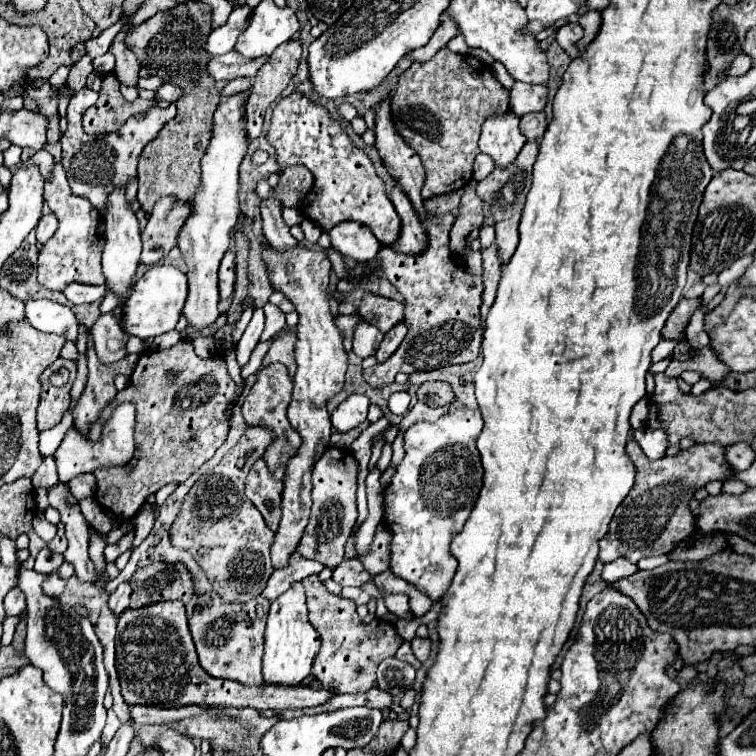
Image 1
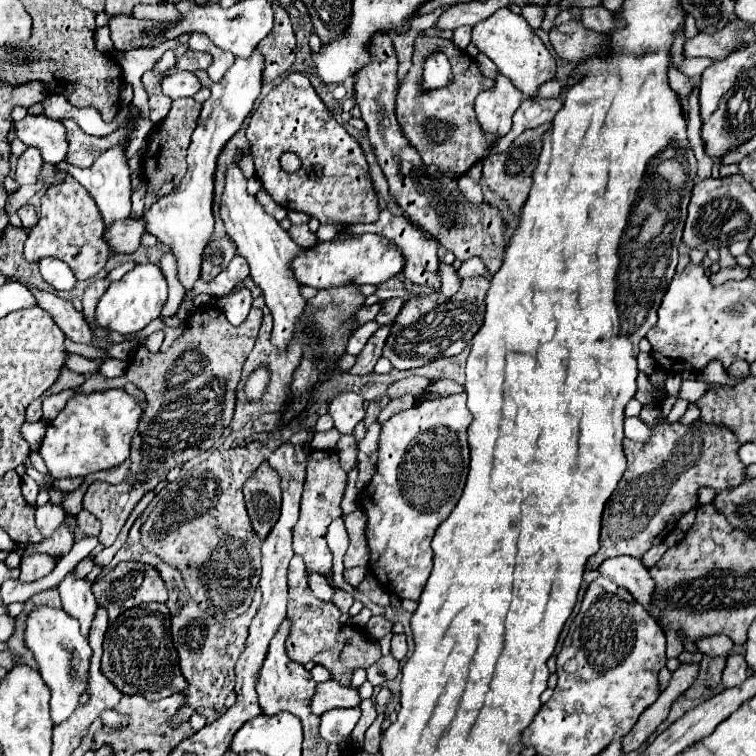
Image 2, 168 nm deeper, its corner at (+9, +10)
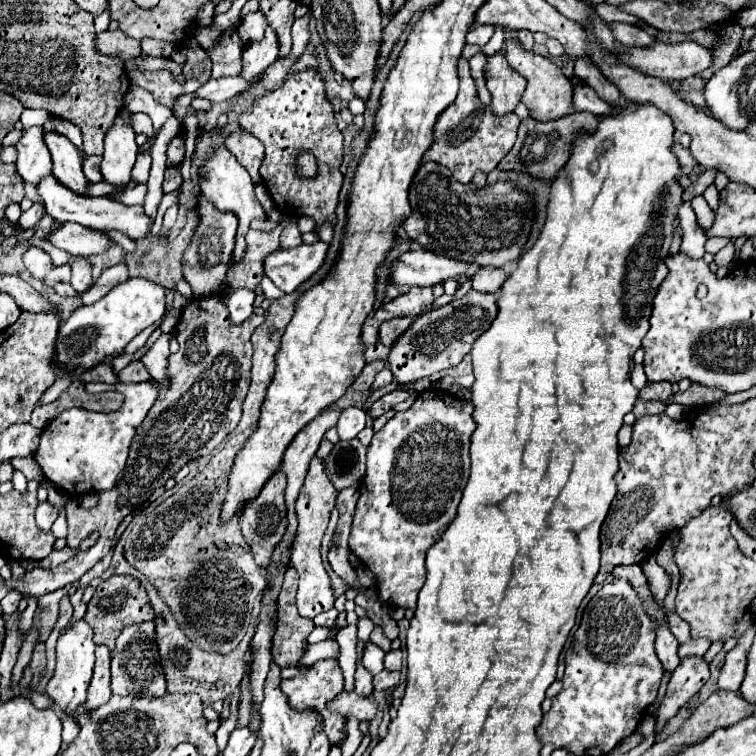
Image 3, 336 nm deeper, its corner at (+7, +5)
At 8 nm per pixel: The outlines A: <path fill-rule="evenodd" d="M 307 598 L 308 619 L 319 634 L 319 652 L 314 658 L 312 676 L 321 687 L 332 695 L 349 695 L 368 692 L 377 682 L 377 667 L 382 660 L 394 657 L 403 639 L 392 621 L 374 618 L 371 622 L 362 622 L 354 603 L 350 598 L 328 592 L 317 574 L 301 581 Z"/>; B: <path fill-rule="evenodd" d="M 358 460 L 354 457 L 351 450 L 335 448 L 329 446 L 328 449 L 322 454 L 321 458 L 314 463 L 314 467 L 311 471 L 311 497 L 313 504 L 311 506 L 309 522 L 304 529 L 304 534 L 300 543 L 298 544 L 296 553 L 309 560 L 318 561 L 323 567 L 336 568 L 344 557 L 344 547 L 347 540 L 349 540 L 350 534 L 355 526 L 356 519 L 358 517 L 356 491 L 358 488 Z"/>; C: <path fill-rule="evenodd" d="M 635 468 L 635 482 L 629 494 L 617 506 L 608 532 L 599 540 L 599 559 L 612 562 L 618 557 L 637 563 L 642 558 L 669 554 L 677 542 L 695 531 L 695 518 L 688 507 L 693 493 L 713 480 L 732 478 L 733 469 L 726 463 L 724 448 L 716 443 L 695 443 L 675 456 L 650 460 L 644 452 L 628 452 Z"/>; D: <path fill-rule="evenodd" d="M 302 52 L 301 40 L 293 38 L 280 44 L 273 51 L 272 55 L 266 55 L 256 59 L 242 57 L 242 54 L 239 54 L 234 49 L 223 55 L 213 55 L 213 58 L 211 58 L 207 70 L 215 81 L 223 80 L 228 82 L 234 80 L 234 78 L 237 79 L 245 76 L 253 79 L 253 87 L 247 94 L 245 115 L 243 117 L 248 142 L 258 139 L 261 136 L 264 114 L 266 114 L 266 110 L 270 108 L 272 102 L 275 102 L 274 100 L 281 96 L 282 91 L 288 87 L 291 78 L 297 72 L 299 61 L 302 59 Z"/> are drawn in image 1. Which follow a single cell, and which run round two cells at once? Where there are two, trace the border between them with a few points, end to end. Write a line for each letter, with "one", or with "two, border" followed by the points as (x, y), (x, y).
A: one
B: one
C: one
D: two, border (270, 55), (260, 67), (253, 78)

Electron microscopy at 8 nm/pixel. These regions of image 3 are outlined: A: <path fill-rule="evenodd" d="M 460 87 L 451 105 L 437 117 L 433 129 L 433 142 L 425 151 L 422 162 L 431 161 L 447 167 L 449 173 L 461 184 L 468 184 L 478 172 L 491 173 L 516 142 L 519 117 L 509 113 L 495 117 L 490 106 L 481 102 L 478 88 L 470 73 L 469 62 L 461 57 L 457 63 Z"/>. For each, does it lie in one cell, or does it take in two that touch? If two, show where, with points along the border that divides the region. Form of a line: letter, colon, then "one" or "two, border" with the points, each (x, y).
A: one

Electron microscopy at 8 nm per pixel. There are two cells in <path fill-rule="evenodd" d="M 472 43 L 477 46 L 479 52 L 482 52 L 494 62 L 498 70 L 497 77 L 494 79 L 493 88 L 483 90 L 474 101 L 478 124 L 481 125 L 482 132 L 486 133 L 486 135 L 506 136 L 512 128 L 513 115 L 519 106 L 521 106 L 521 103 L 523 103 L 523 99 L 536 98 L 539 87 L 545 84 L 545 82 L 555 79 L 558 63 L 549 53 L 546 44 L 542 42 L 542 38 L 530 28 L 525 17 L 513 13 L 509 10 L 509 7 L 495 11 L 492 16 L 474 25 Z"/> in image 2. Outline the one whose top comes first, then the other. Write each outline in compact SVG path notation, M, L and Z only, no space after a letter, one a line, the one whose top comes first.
M509 7L495 11L492 16L474 25L472 43L494 62L498 73L507 76L521 90L524 99L536 98L539 87L555 79L556 59L551 56L542 38L530 28L525 17L513 13Z
M497 73L493 88L483 90L474 101L476 118L482 132L490 136L506 136L512 128L513 115L523 99L521 90L507 76Z

